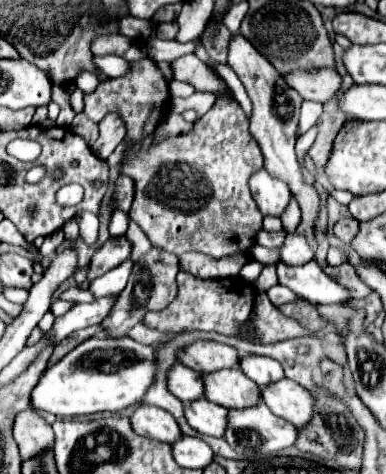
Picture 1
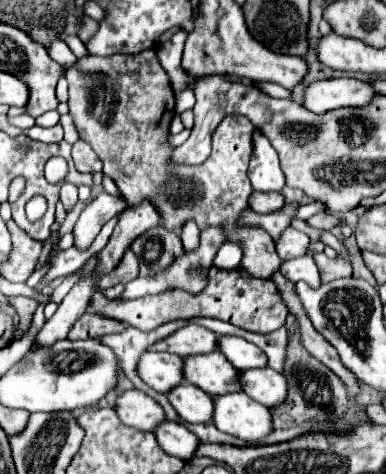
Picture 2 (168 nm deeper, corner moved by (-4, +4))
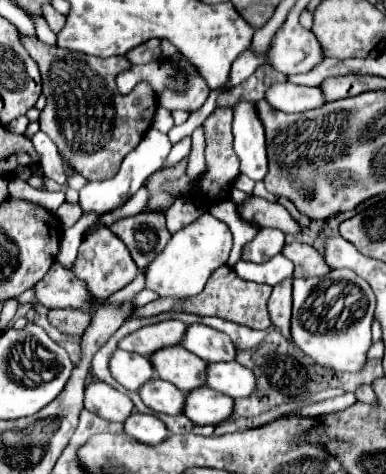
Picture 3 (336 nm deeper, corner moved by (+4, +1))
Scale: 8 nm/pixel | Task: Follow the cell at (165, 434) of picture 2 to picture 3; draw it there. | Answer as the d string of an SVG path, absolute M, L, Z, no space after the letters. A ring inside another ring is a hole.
M132 414L126 424L124 424L124 430L128 436L132 436L134 440L142 442L142 444L150 444L150 446L156 446L160 442L164 442L164 438L170 436L166 424L156 418L156 416L148 416L148 414Z

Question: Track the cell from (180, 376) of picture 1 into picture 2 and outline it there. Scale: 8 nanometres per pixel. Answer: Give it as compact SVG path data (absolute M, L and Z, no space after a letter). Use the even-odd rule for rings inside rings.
M142 353L136 373L154 391L168 393L172 387L182 383L180 367L182 357L176 357L172 353Z

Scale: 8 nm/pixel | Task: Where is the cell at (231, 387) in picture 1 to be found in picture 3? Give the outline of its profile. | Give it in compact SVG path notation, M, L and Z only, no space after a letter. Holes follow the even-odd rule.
M182 346L158 350L150 356L150 362L162 380L172 382L182 392L204 386L206 362L202 358L196 358L192 352L184 350Z

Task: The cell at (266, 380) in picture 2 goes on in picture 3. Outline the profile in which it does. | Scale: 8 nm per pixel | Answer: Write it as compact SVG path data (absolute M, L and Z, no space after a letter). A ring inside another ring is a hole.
M238 362L208 364L206 384L232 398L248 398L248 394L256 392L256 376L250 368Z

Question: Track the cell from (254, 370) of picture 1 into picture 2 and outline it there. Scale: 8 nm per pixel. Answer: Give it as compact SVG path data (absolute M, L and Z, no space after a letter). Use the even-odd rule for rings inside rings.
M222 335L218 337L218 351L238 369L242 367L266 367L266 355L242 337L236 335Z

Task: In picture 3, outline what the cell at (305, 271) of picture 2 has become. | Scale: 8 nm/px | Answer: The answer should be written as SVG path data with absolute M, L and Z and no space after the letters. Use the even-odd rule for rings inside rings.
M282 254L270 258L270 260L264 262L264 264L245 262L242 260L242 262L238 262L238 264L234 266L234 270L238 272L240 278L244 278L244 280L264 282L264 284L270 284L270 286L276 286L276 284L280 284L282 280L294 276L294 266L292 266L292 262L288 262L288 258L284 258Z

